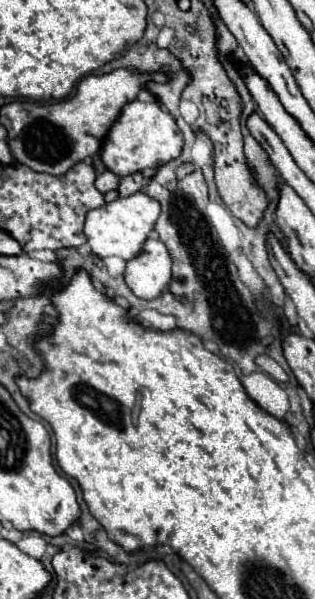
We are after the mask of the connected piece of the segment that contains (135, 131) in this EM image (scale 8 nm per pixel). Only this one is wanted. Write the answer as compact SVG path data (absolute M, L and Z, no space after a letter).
M128 102L116 124L110 128L104 144L102 144L102 160L104 164L120 178L142 172L146 168L160 168L170 160L176 160L182 152L182 132L174 118L162 110L158 102Z

